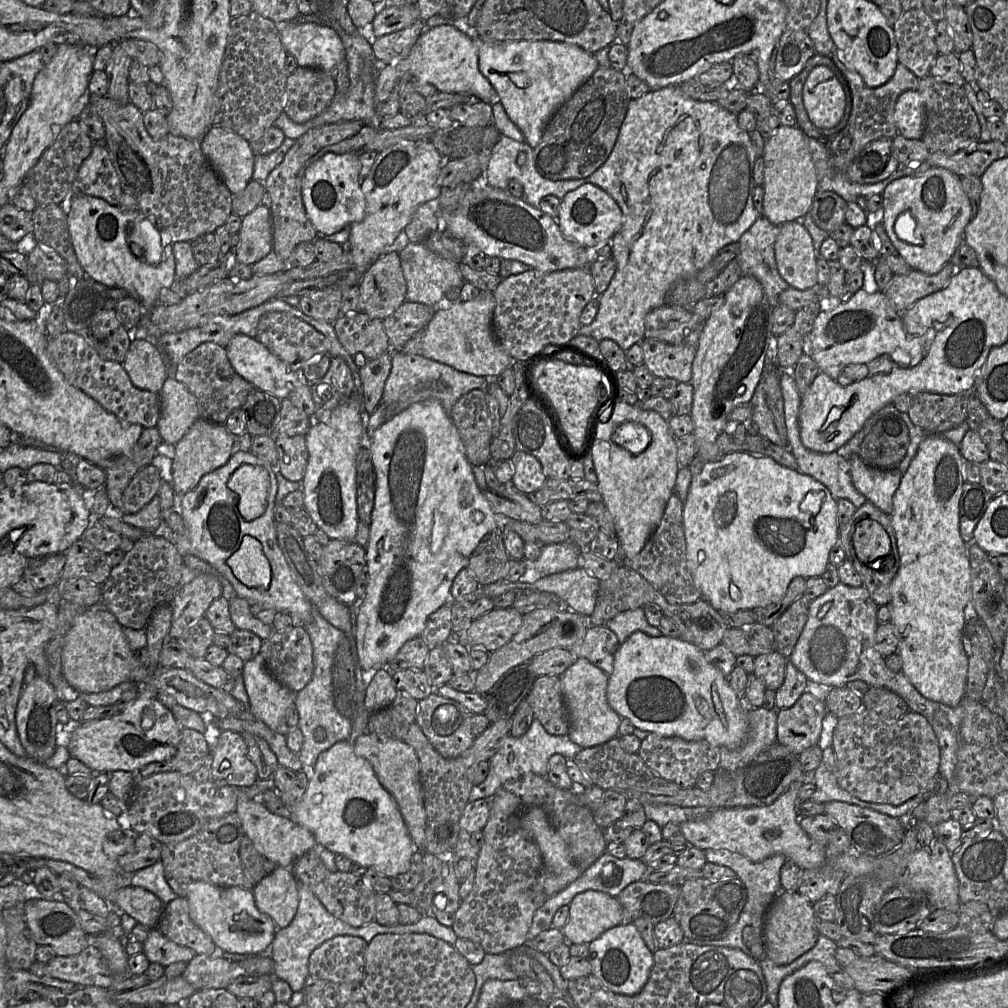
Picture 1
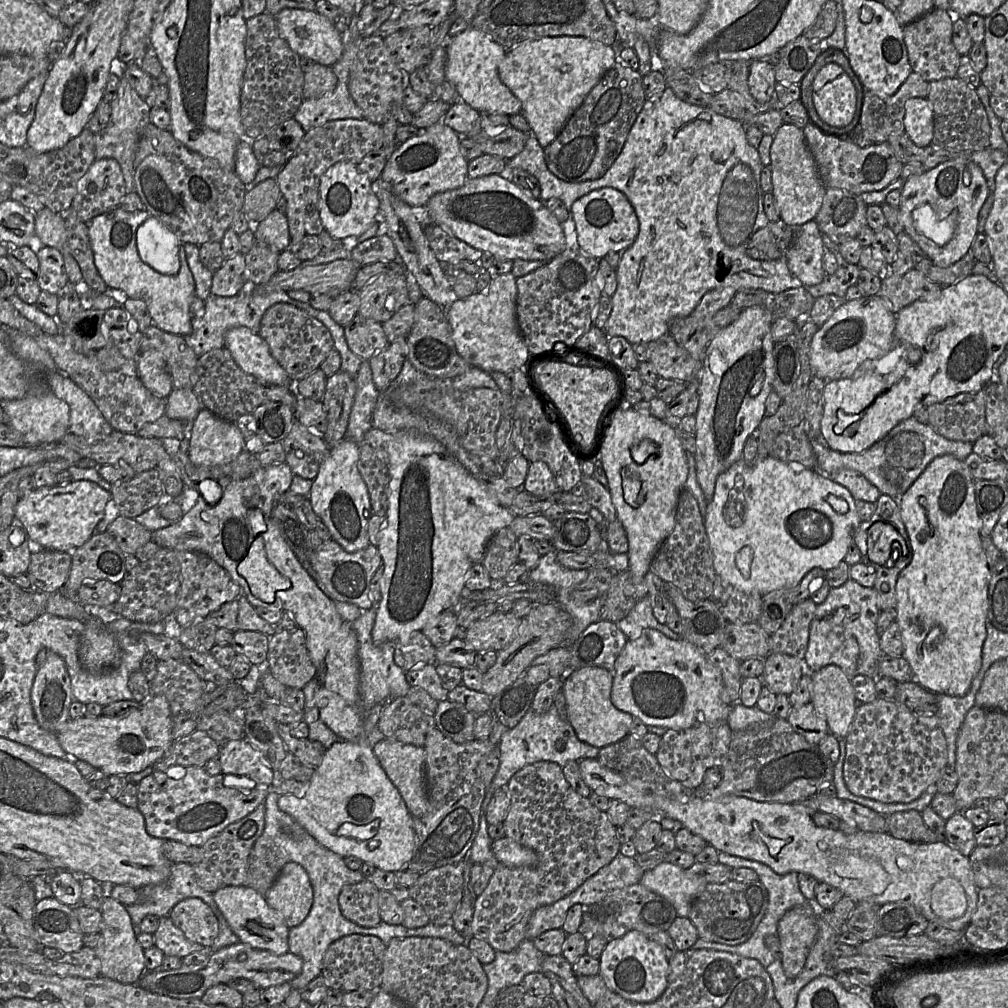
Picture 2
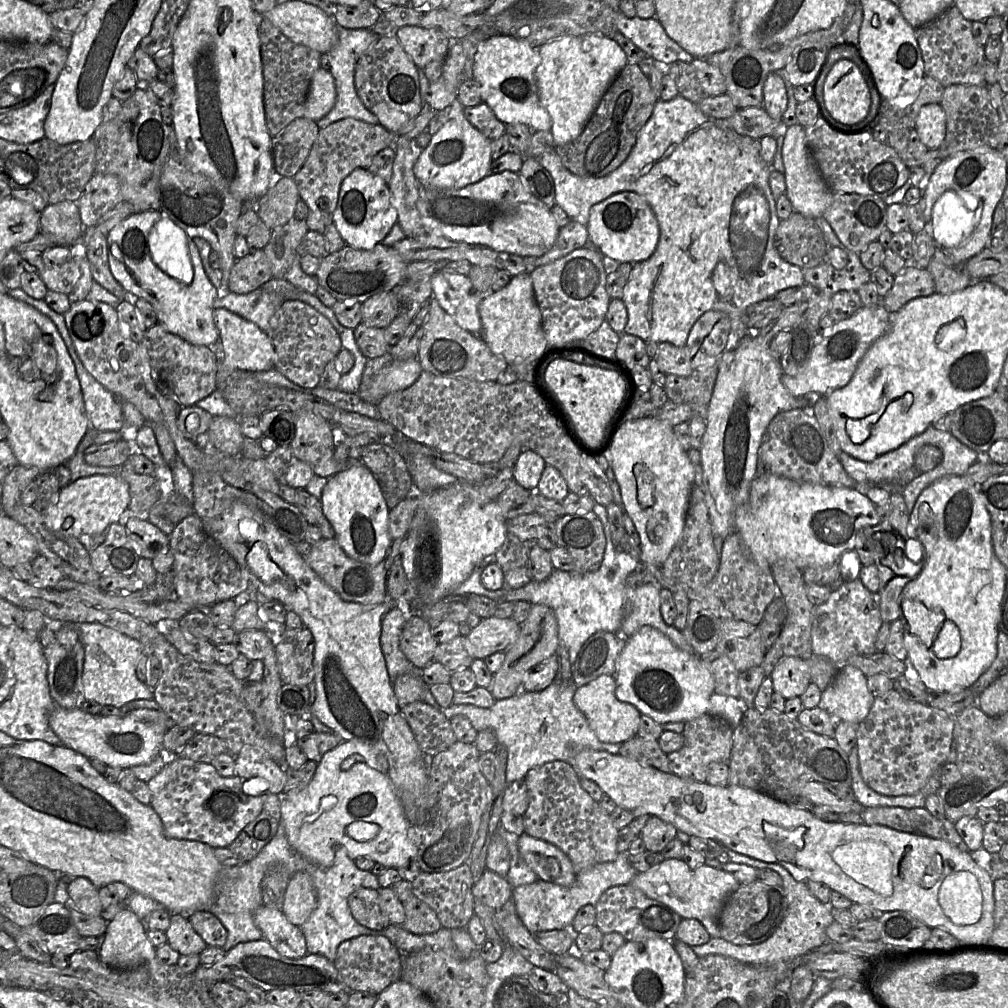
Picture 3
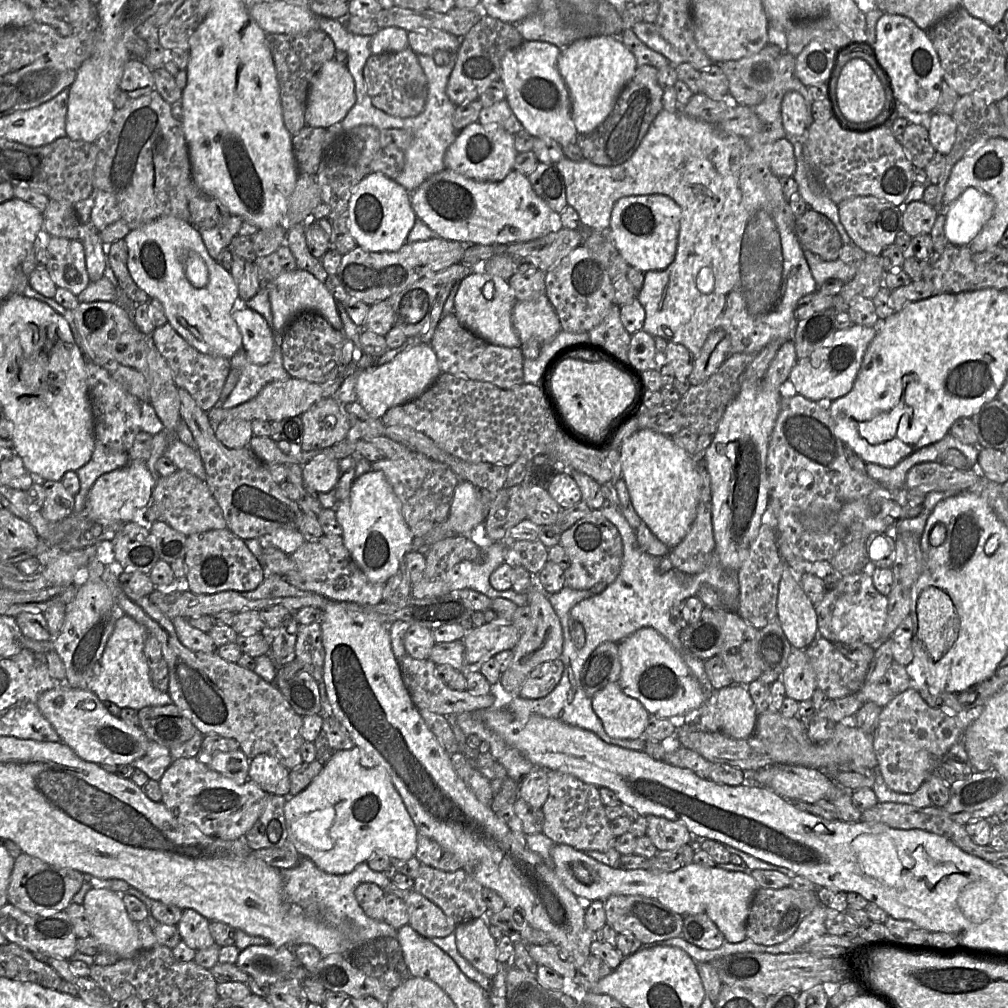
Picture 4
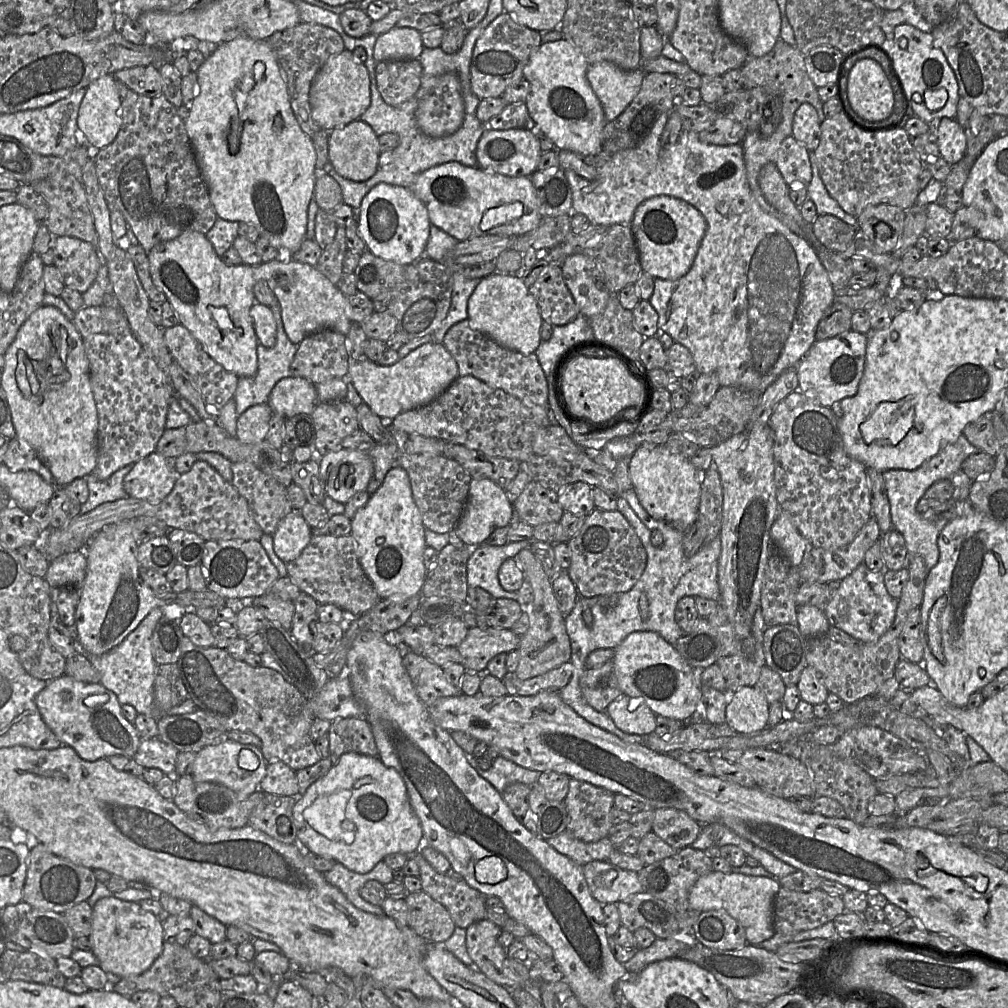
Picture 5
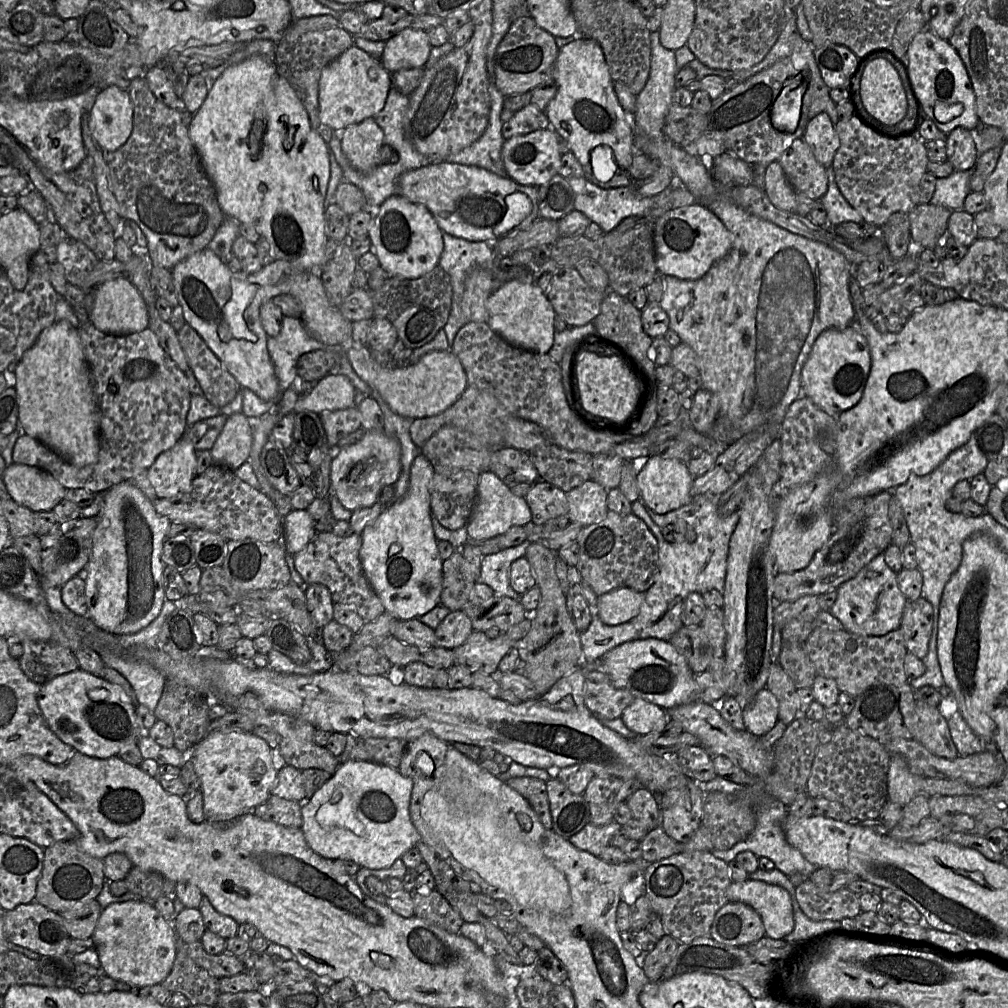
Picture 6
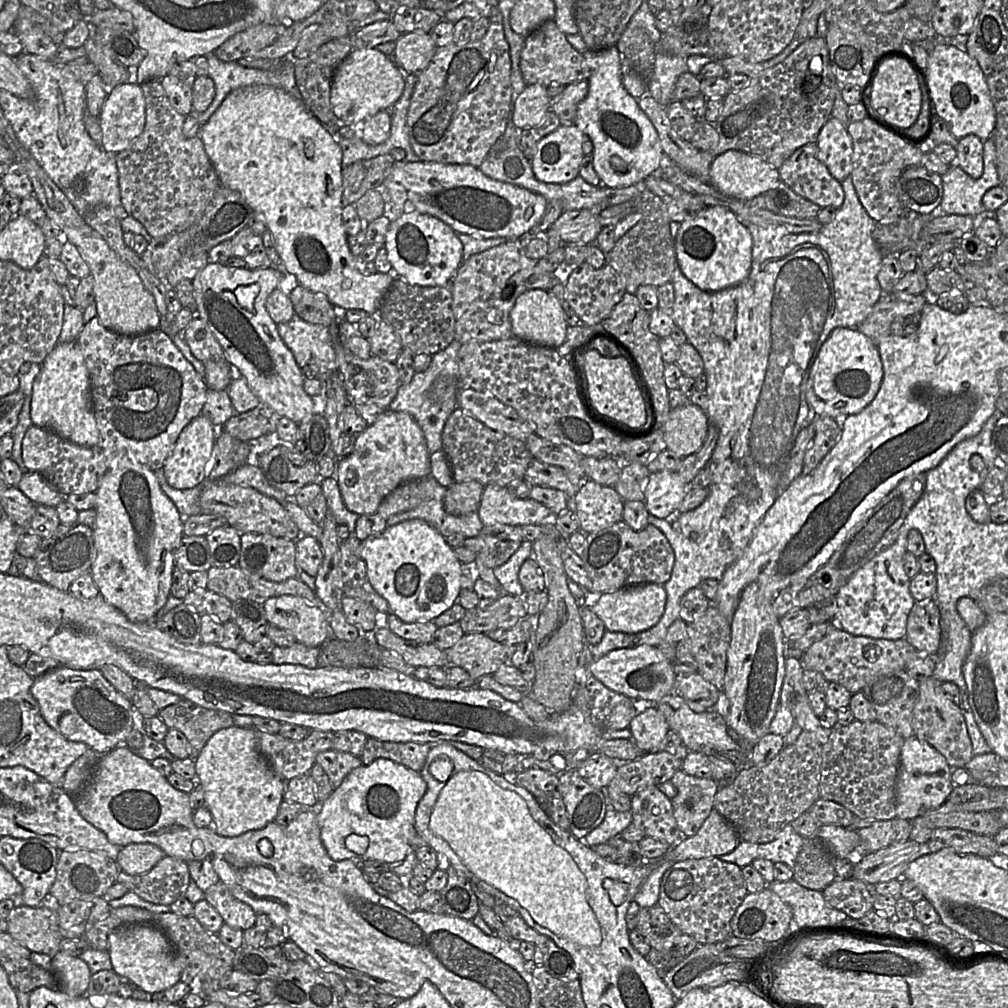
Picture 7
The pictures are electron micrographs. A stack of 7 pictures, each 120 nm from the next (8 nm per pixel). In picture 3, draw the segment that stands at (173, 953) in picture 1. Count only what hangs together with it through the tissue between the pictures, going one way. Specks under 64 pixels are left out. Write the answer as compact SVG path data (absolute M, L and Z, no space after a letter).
M171 915L170 926L165 931L167 944L180 955L200 954L206 947L206 942L194 930L187 915Z

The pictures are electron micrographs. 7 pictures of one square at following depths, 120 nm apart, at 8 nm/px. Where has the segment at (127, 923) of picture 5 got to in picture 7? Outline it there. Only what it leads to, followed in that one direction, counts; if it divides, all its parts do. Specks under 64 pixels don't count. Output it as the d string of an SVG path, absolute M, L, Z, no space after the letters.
M134 924L114 930L108 936L107 952L112 970L144 992L152 994L164 991L182 978L182 960L167 936L152 925Z

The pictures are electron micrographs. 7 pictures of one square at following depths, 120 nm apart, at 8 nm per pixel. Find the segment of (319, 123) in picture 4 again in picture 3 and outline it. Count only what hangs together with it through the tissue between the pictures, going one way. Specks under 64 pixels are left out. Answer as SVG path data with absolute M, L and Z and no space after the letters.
M320 67L311 80L303 117L315 122L322 119L334 107L336 96L333 75L327 69Z

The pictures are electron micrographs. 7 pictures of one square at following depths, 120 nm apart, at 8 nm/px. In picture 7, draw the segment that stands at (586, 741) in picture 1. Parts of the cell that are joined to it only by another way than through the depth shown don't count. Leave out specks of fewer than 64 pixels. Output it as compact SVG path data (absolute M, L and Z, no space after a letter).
M652 704L637 714L629 725L632 740L643 753L664 750L664 740L670 729L664 715Z

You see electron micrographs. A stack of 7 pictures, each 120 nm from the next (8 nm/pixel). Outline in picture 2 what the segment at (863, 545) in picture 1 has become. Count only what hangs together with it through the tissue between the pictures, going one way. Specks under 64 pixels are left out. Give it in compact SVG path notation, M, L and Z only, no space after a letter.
M882 522L873 523L867 530L867 556L870 561L884 565L891 556L893 542L902 536Z

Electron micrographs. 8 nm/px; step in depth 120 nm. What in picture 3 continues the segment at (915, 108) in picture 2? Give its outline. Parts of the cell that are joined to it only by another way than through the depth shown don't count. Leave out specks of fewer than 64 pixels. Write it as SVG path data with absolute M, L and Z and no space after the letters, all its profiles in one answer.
M930 103L921 107L915 130L929 149L939 149L946 135L946 115L940 104Z

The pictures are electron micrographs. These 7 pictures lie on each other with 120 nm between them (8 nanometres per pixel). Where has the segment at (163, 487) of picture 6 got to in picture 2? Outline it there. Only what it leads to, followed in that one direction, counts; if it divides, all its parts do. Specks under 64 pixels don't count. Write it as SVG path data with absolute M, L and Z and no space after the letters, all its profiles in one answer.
M71 480L65 485L41 487L19 499L15 507L15 522L23 528L35 547L70 552L92 537L110 499L109 491L88 480Z

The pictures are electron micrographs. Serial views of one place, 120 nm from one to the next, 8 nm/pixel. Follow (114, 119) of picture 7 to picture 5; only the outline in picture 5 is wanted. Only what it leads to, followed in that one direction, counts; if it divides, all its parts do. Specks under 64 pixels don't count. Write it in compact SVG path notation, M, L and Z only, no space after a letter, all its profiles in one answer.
M104 75L90 83L77 118L83 141L102 149L115 140L122 122L122 99L114 75Z

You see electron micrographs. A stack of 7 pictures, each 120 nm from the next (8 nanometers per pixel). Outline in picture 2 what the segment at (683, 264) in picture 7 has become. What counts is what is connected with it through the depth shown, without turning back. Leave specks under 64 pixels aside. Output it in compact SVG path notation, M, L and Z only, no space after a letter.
M615 188L593 190L576 200L569 210L580 251L597 260L604 259L610 252L622 253L634 243L639 233L639 219L634 206L623 192Z

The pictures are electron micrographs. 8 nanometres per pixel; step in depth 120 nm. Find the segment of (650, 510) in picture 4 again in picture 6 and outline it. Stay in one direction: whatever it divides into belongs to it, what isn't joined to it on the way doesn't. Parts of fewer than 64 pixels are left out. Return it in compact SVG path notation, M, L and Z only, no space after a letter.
M650 455L637 474L640 500L647 510L666 514L692 501L693 480L686 463Z

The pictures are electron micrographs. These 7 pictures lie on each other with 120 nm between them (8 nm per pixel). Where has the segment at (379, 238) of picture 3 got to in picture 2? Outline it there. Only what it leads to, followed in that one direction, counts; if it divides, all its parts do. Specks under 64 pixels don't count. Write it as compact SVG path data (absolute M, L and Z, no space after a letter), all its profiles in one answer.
M338 162L321 177L319 186L319 212L323 226L331 236L344 240L357 237L379 222L380 201L372 181L359 170L358 164Z

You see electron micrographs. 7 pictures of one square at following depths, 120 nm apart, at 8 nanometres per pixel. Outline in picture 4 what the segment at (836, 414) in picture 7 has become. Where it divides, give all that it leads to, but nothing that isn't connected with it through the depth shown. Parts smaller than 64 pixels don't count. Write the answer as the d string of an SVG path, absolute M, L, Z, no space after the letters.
M853 324L846 329L837 329L827 341L815 349L808 357L799 359L792 367L786 382L786 391L795 390L807 399L819 401L820 399L834 400L847 394L853 387L855 378L861 367L868 345L876 336L878 328Z

